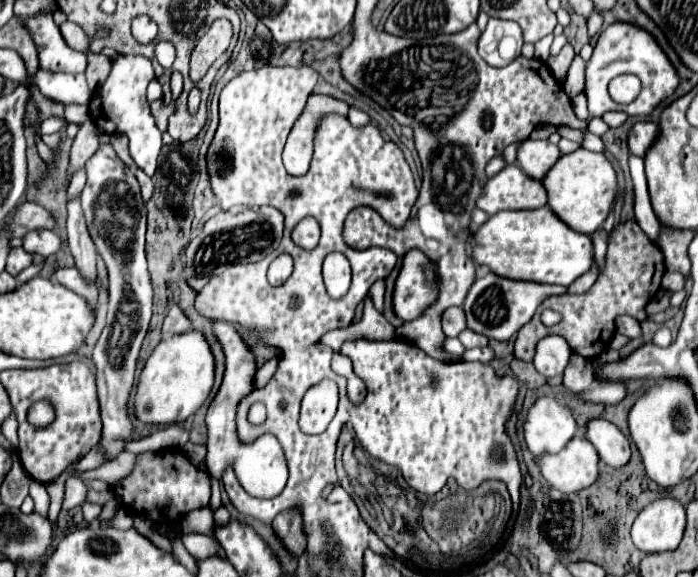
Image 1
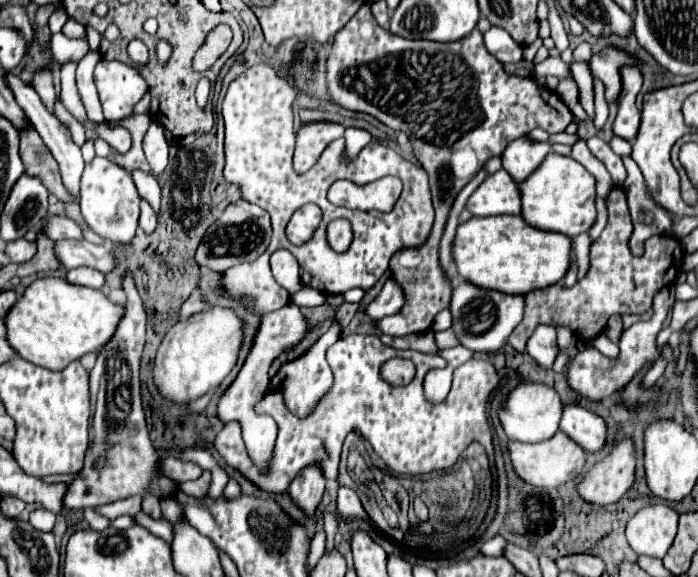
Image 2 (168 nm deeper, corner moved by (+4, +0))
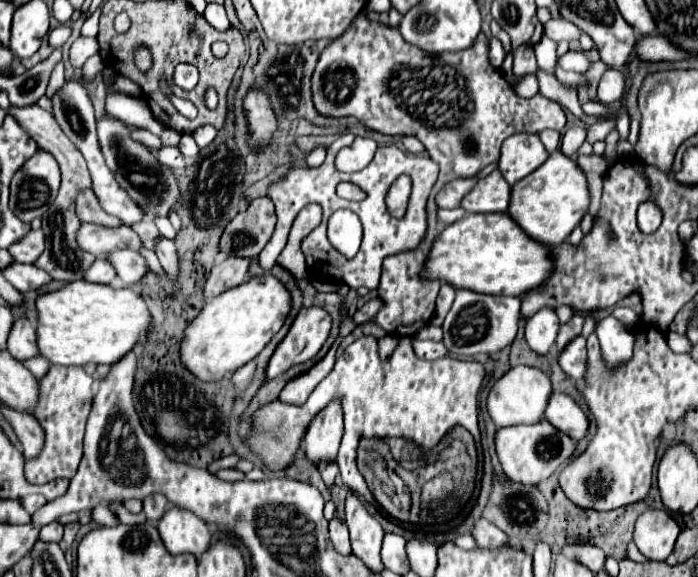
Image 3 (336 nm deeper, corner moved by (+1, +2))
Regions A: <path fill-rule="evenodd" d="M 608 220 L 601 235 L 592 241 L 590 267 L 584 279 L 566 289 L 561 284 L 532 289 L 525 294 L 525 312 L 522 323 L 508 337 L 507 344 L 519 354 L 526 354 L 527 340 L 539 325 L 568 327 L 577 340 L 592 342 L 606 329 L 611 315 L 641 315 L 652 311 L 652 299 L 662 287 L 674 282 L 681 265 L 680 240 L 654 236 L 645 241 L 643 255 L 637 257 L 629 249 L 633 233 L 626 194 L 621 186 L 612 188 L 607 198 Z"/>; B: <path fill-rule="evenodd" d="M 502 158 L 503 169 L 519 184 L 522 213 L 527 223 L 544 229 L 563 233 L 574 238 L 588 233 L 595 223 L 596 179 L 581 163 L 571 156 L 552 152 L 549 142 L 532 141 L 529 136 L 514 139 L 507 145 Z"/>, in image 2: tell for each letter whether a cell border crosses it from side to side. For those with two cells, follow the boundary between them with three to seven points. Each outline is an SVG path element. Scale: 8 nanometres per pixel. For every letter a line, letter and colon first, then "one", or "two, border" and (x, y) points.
A: one
B: two, border (551, 152), (535, 168), (519, 184)

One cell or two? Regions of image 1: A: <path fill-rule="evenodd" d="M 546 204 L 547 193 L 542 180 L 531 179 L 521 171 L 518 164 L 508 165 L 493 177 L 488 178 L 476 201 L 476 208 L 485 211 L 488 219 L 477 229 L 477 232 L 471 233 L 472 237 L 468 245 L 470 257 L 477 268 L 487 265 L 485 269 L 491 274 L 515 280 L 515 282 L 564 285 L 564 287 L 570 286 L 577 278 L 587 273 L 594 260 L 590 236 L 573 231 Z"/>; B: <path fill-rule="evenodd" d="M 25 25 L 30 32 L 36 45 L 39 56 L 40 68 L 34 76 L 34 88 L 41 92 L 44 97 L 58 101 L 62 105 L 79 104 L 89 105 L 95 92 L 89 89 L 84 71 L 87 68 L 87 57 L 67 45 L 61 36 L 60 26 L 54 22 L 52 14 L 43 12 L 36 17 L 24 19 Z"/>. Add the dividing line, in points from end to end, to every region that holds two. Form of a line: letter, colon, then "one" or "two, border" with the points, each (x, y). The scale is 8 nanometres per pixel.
A: two, border (545, 206), (534, 209), (504, 209), (488, 216)
B: two, border (39, 68), (49, 71), (82, 73)

